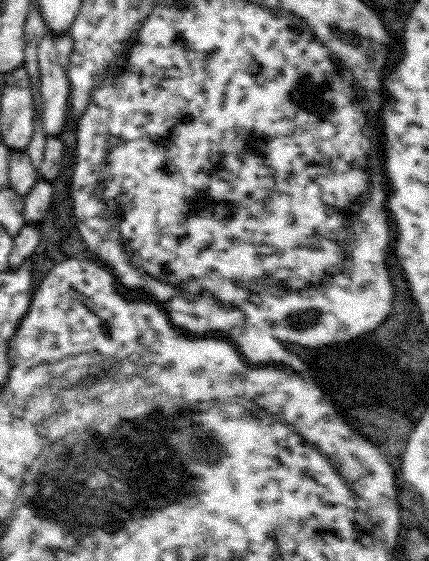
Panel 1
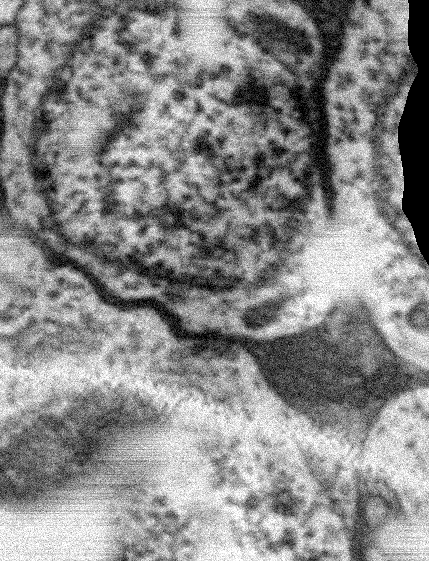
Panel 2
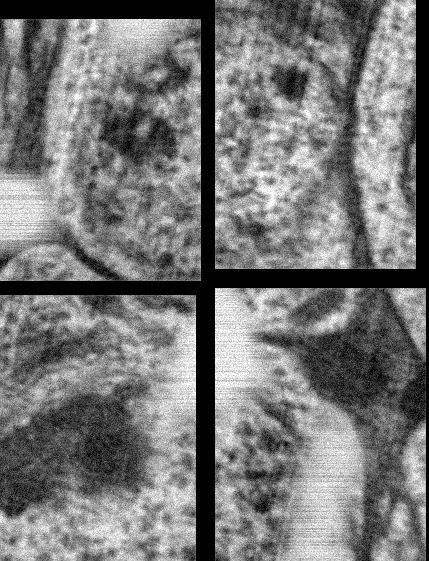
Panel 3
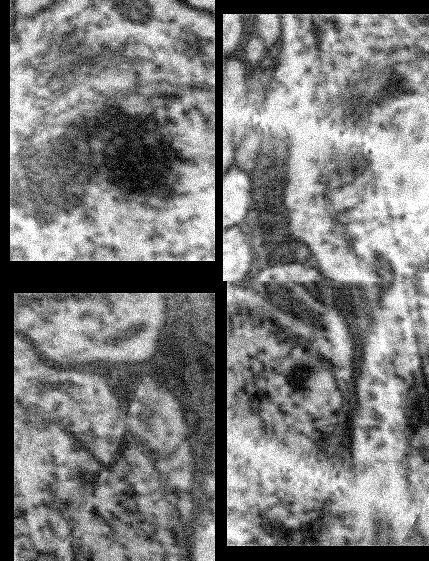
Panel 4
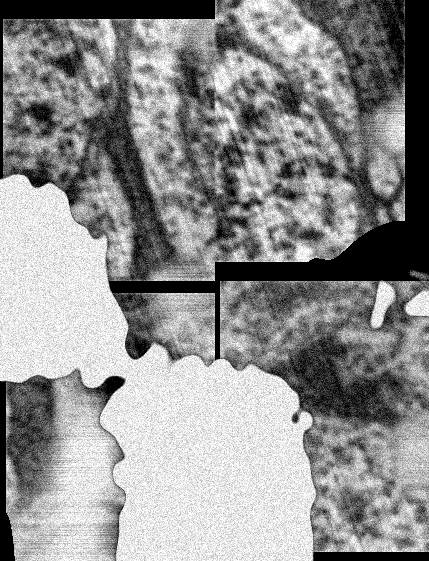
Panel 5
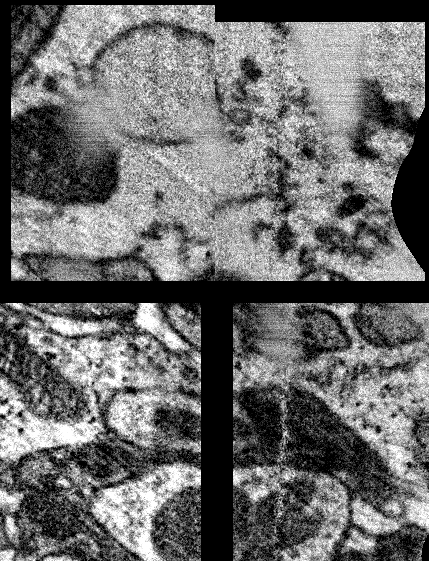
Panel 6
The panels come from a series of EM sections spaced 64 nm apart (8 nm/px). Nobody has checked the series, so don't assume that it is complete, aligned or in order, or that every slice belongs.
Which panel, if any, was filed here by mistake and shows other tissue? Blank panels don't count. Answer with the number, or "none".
6

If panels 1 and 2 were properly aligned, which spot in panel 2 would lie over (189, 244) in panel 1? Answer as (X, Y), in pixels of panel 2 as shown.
(115, 220)

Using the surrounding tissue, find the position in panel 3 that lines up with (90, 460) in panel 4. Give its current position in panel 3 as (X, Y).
(284, 430)

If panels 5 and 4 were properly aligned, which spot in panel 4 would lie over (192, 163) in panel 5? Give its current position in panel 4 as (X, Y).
(409, 492)

